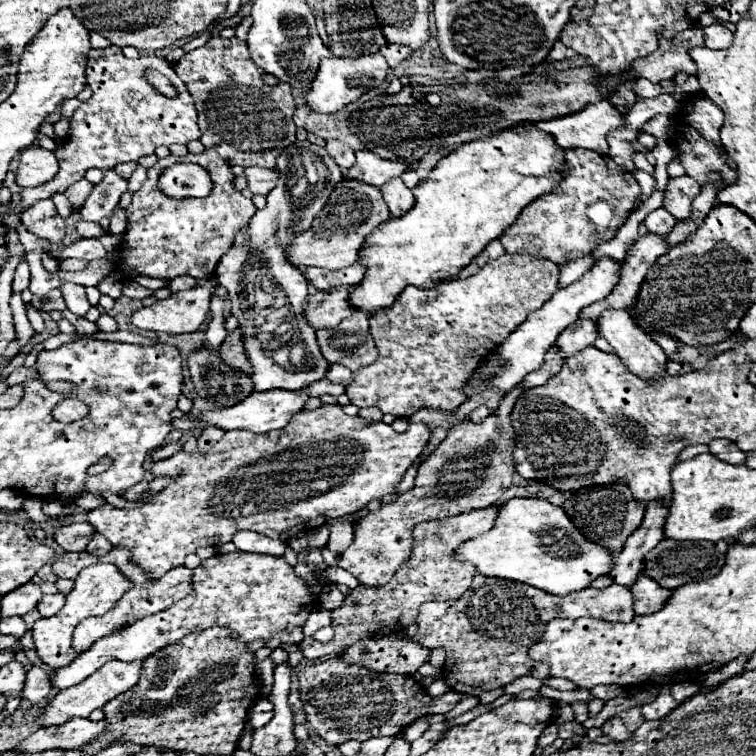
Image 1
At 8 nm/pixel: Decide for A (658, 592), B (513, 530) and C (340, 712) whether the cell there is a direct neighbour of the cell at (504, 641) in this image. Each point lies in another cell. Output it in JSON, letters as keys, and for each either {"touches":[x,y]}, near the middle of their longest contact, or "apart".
{"A":{"touches":[632,600]},"B":{"touches":[531,586]},"C":{"touches":[457,692]}}

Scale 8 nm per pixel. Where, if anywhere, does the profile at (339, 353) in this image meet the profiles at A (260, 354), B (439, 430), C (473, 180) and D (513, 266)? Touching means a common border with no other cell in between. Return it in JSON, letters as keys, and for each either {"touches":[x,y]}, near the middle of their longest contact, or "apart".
{"A":{"touches":[325,359]},"B":"apart","C":{"touches":[363,310]},"D":{"touches":[374,344]}}

